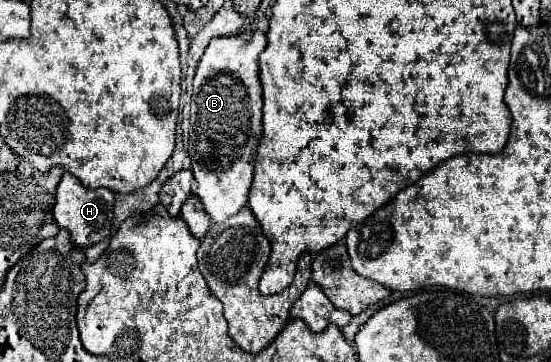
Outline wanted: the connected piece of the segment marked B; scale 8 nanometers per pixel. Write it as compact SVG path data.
M243 31L231 37L215 37L205 49L203 59L197 65L191 95L191 127L189 127L189 155L193 159L191 169L197 181L195 193L203 201L203 207L215 223L225 221L247 205L249 189L253 183L257 147L261 141L261 115L263 115L263 87L259 81L259 55L267 47L267 35L263 31Z

